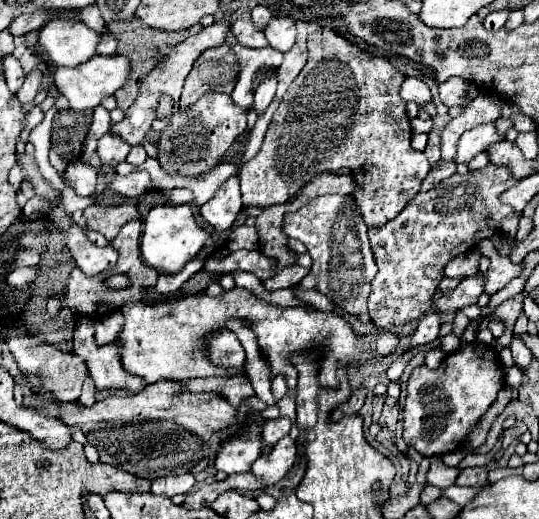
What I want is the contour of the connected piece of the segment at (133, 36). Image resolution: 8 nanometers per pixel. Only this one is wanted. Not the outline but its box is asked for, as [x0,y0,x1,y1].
[107,17,203,111]

